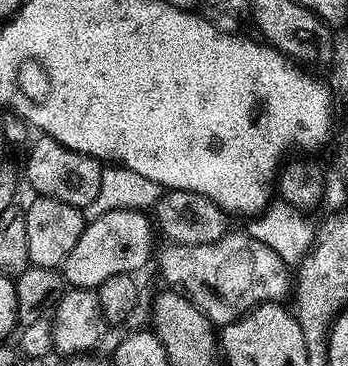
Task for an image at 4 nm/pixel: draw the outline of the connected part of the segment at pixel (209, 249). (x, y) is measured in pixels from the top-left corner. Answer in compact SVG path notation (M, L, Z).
M226 233L205 245L169 243L158 255L156 252L155 263L156 259L166 284L180 288L214 325L233 323L261 303L283 300L291 291L287 263L249 233Z

